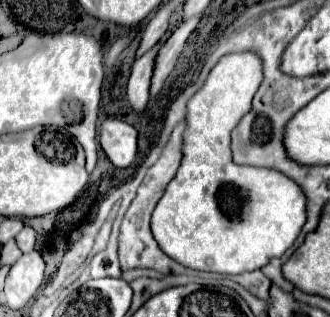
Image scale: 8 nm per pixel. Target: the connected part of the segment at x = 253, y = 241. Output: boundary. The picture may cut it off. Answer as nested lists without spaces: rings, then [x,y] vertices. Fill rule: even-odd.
[[[253,51],[231,53],[219,59],[219,63],[211,69],[205,85],[191,97],[187,105],[183,161],[177,175],[167,185],[163,197],[159,199],[153,211],[151,231],[161,251],[189,269],[223,275],[237,275],[261,269],[273,257],[281,257],[293,245],[305,223],[305,195],[297,183],[293,189],[289,187],[289,179],[279,171],[235,165],[231,161],[229,135],[233,127],[239,123],[239,119],[251,109],[251,99],[257,93],[261,81],[263,81],[263,61],[257,53]]]

